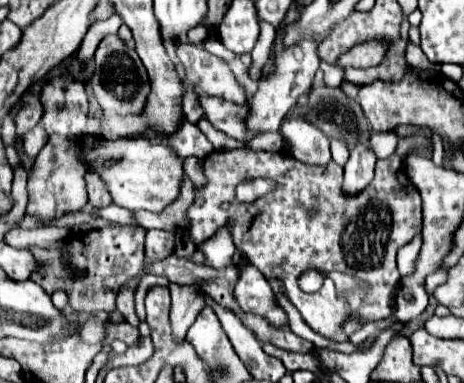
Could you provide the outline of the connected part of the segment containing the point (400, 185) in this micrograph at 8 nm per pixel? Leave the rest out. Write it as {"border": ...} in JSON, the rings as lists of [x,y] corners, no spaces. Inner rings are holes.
{"border":[[[412,136],[412,138],[400,138],[398,152],[388,158],[388,160],[378,160],[376,162],[376,176],[374,182],[368,184],[360,194],[356,196],[344,196],[342,192],[342,168],[334,162],[326,166],[308,166],[298,162],[296,158],[284,154],[284,152],[256,152],[246,148],[240,150],[230,150],[230,152],[212,152],[206,156],[204,162],[204,174],[208,178],[208,184],[196,192],[194,206],[188,212],[190,218],[190,234],[196,244],[202,244],[206,238],[210,238],[220,226],[226,222],[234,222],[234,242],[236,248],[246,256],[246,260],[256,266],[266,278],[280,278],[284,282],[286,294],[290,302],[298,308],[302,314],[304,322],[320,336],[330,338],[334,342],[346,342],[348,336],[342,330],[342,324],[346,322],[348,316],[358,316],[362,322],[372,322],[372,320],[382,320],[392,316],[392,300],[394,292],[400,282],[400,274],[396,268],[396,252],[408,244],[422,228],[422,198],[416,190],[416,186],[408,180],[408,176],[402,172],[402,158],[408,156],[412,146],[424,146],[426,140],[422,136]],[[244,178],[272,178],[278,182],[278,188],[268,192],[266,196],[250,202],[250,204],[240,204],[234,200],[234,190]],[[230,202],[232,206],[228,210],[222,210],[220,204]],[[316,208],[318,212],[312,216],[310,210]],[[316,268],[322,272],[324,286],[322,290],[308,294],[302,292],[298,286],[298,278],[308,270]],[[332,270],[342,270],[350,272],[362,280],[368,282],[368,290],[354,290],[348,296],[336,296],[334,282],[328,278],[328,272]]]}

